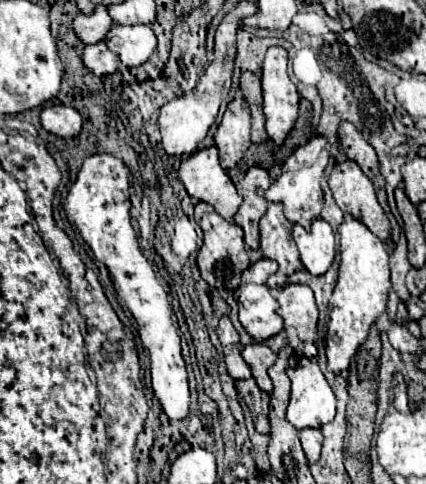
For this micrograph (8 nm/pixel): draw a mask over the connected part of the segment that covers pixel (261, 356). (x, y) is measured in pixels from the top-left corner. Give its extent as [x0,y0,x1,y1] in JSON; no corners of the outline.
[243,343,277,393]

